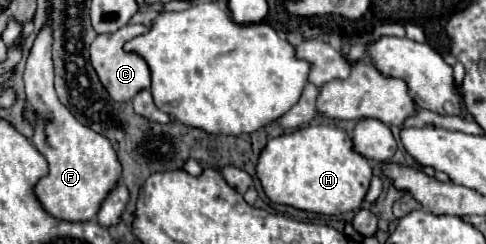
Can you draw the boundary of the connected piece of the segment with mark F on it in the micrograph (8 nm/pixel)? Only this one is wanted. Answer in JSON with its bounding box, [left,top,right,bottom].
[24,20,120,222]

